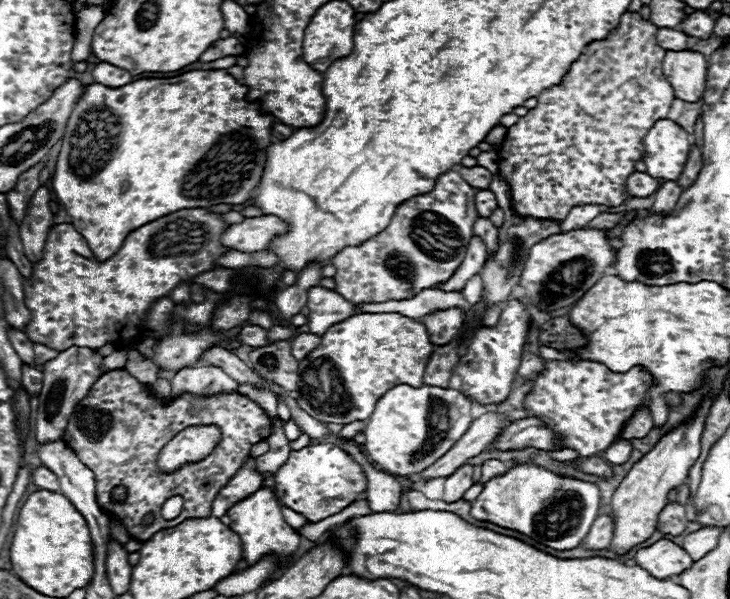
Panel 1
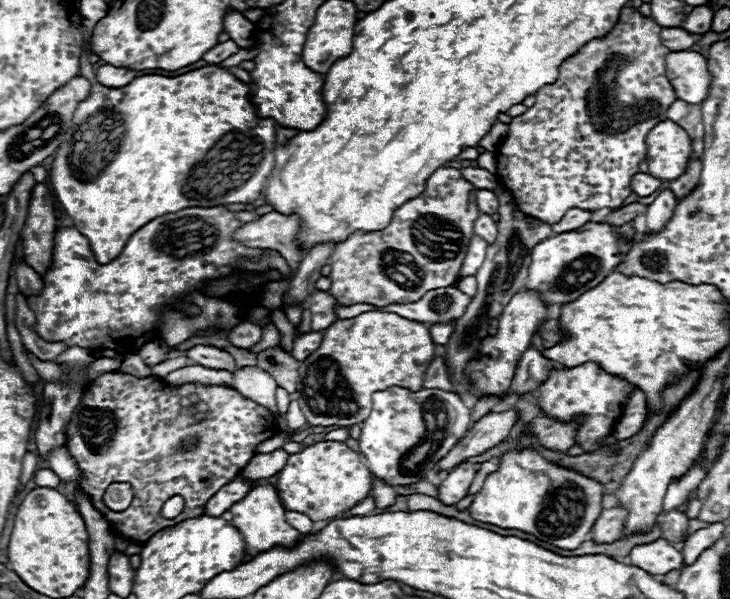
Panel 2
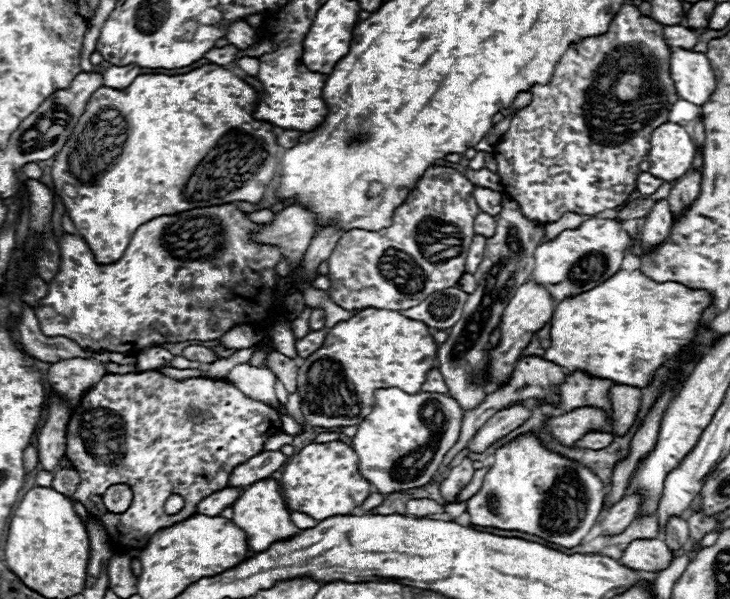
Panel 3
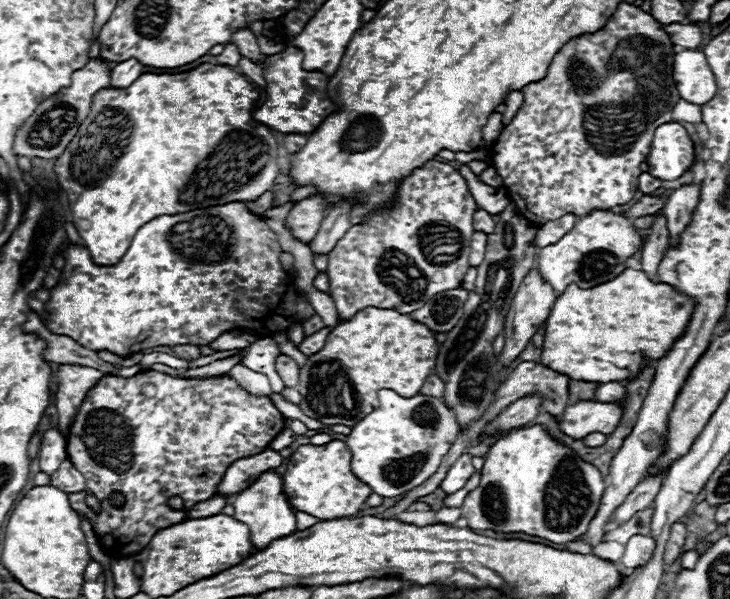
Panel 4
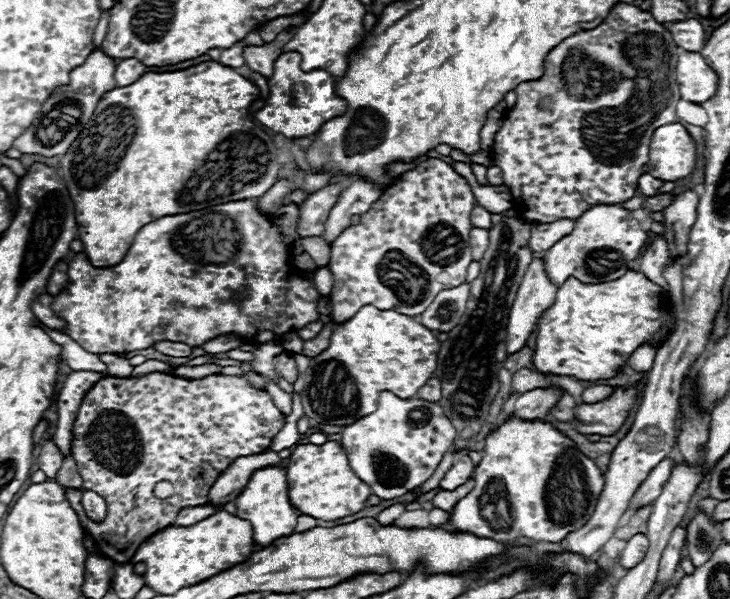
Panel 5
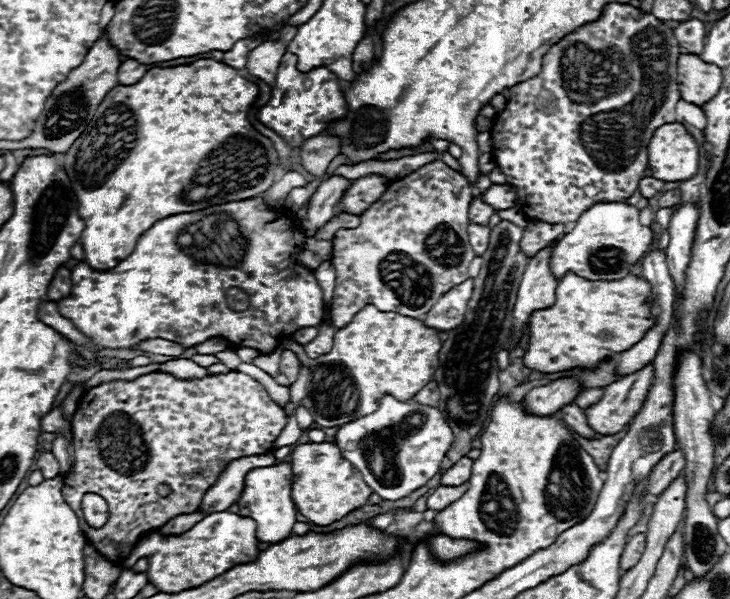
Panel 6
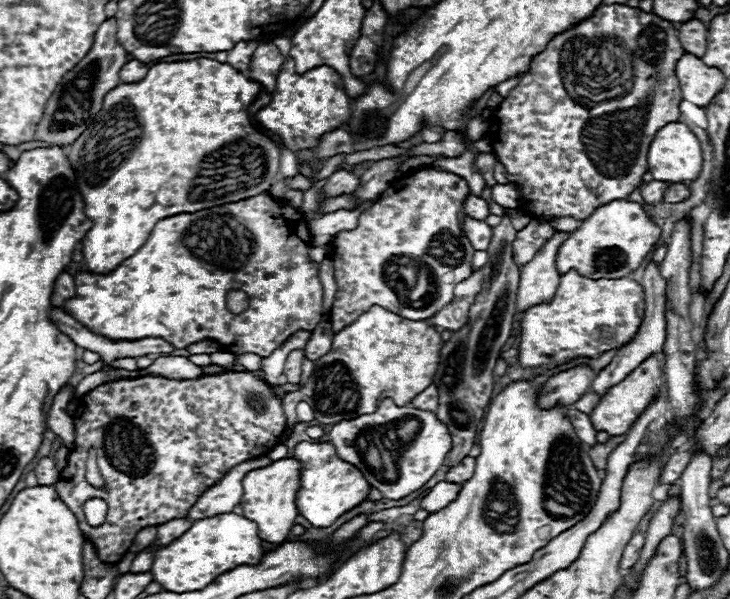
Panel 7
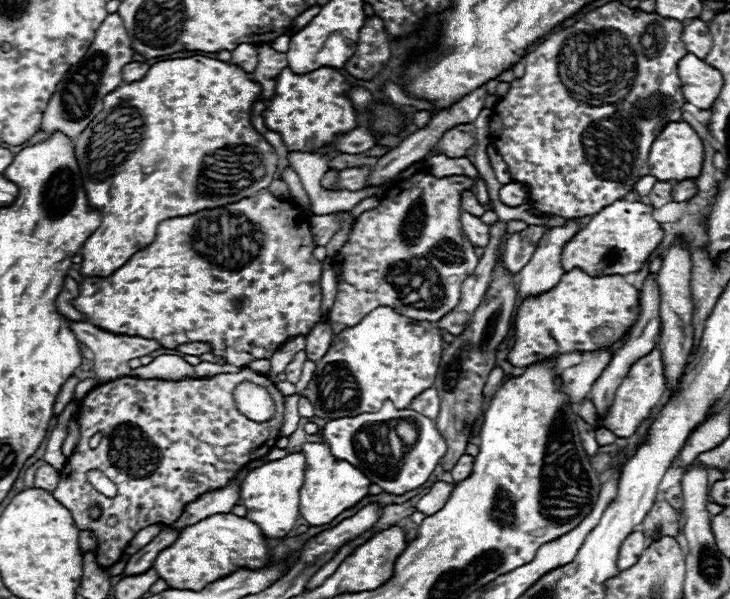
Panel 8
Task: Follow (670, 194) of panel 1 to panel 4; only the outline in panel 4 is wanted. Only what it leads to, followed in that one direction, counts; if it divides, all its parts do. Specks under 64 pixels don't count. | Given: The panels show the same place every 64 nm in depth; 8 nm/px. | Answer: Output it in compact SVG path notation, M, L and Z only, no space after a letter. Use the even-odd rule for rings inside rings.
M660 210L656 212L656 220L648 228L648 234L642 244L642 270L654 282L658 282L656 268L664 256L664 250L668 248L668 242L670 242L670 232L666 226L666 216Z

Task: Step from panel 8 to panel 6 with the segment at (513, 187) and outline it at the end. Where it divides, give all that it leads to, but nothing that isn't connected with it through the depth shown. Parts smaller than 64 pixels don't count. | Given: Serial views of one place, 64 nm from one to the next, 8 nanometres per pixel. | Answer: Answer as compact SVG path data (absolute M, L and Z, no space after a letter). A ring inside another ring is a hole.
M508 184L490 186L484 194L480 194L480 198L486 204L490 204L494 210L506 210L516 204L516 190L512 190L512 186L508 186Z

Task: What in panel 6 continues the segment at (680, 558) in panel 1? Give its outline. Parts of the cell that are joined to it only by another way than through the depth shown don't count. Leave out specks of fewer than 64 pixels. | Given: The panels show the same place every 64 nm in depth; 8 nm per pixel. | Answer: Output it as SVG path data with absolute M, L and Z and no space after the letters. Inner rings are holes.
M636 534L628 540L628 544L622 550L622 558L620 558L620 568L622 570L630 570L642 556L646 548L646 534Z

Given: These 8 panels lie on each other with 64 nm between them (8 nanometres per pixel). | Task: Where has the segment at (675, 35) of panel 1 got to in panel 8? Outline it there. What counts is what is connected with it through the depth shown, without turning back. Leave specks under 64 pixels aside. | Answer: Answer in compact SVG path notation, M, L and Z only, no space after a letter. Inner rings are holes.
M698 18L688 22L682 30L682 42L684 42L688 52L692 52L700 60L704 60L708 50L712 48L712 36L710 36L710 30L708 30L706 22L702 22Z

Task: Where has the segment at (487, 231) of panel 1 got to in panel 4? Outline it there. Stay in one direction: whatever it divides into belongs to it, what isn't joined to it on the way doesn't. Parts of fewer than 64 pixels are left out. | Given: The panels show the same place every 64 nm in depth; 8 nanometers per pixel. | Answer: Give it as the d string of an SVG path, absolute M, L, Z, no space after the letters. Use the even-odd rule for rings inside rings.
M476 210L474 214L474 230L476 232L484 232L484 234L492 234L496 222L492 220L492 214L484 212L484 210Z

